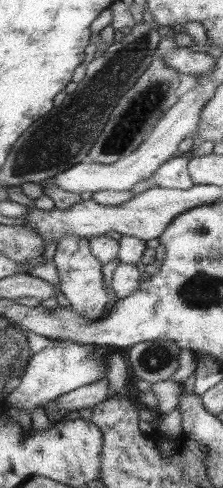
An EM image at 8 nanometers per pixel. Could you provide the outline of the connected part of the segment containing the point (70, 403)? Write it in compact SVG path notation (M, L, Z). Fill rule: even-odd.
M103 377L93 383L83 385L81 387L60 395L53 401L53 408L57 408L58 412L69 413L77 411L81 408L93 407L95 403L103 401L109 393L109 383L107 378Z

